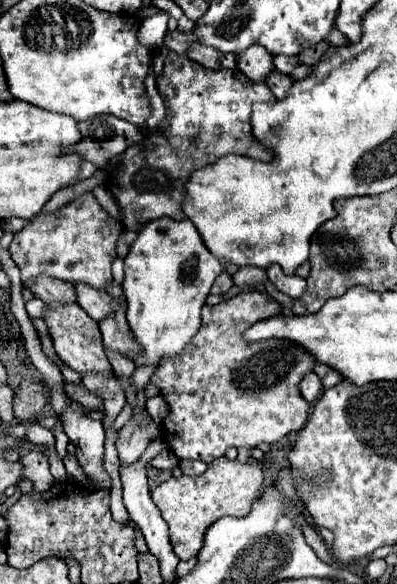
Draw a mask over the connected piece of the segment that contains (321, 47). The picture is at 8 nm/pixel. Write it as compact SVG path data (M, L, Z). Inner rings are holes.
M320 42L320 44L314 44L312 48L306 48L306 50L304 50L304 52L300 52L300 56L298 56L300 64L308 64L308 66L316 64L316 62L320 60L320 56L328 50L328 46L330 46L330 44Z

